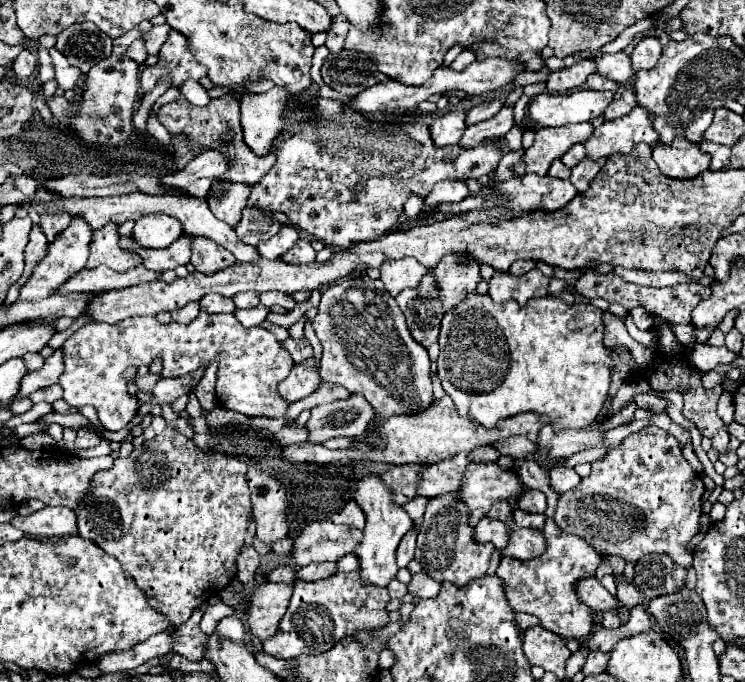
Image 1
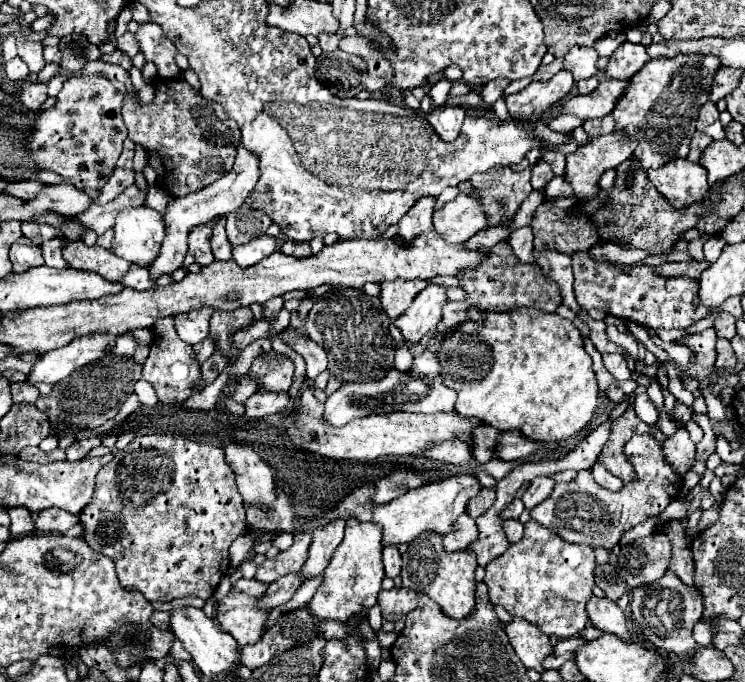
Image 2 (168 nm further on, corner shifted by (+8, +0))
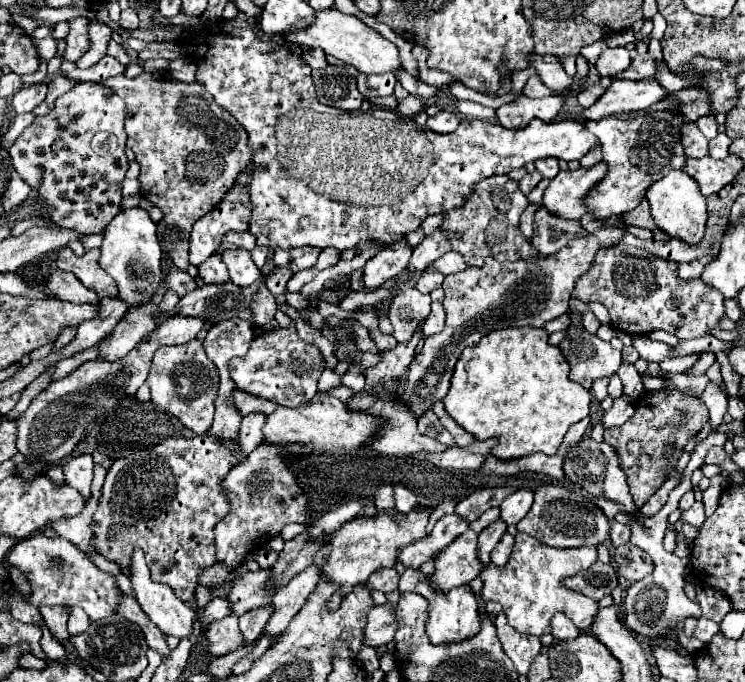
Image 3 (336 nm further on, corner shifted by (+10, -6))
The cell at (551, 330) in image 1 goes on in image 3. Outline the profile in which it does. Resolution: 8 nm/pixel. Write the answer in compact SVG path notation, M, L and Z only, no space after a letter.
M522 326L522 328L504 328L504 330L494 330L490 334L486 334L478 344L474 346L468 346L464 348L462 356L458 358L456 362L456 368L454 368L454 374L452 374L452 380L450 380L450 390L444 398L444 406L446 406L446 412L464 428L468 430L470 434L474 436L480 436L480 438L498 438L500 442L494 446L494 456L502 458L502 460L508 460L508 458L520 458L520 456L526 456L526 454L534 454L534 452L544 452L544 454L556 454L560 444L562 444L562 438L564 434L568 432L568 428L576 422L580 422L582 418L588 416L590 412L590 402L592 402L592 394L588 388L584 388L582 384L570 380L570 364L566 360L566 356L562 354L562 350L558 346L552 346L548 344L548 332L544 328L534 328L534 326Z

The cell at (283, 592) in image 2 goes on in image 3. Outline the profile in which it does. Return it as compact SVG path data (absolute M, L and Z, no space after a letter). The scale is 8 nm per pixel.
M268 604L268 606L262 606L262 608L248 610L246 614L240 616L240 630L244 634L244 642L252 642L260 636L260 632L264 630L266 622L272 616L272 612L274 612L274 606Z

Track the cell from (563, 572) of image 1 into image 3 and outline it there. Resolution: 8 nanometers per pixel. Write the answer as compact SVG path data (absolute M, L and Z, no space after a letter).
M518 532L514 552L506 566L484 566L480 578L484 582L484 588L480 592L480 598L484 602L498 602L504 608L504 614L508 616L508 622L518 632L542 636L550 634L552 626L550 620L556 612L564 612L578 630L588 630L592 624L594 614L598 612L598 602L592 598L586 598L580 592L574 592L564 586L564 580L574 576L580 570L590 568L598 560L596 548L550 548L536 540L530 534Z

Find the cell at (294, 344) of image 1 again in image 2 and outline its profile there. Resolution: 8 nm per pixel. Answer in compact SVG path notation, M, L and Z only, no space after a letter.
M270 352L266 358L268 358L268 362L262 358L254 360L254 364L250 368L252 380L256 380L256 376L260 376L258 390L286 392L292 386L292 376L294 376L292 360L276 354L276 352Z

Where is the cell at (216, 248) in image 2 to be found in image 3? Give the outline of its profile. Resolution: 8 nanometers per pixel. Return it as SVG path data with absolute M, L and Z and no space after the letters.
M212 254L202 266L198 266L198 274L206 284L210 282L226 282L228 280L228 268L222 262L220 254Z

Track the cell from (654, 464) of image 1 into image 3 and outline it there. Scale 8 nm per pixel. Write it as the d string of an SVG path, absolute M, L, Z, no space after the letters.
M550 484L534 490L534 506L516 524L518 532L528 532L540 542L554 548L576 548L576 546L600 546L610 538L608 516L580 492L566 484Z

